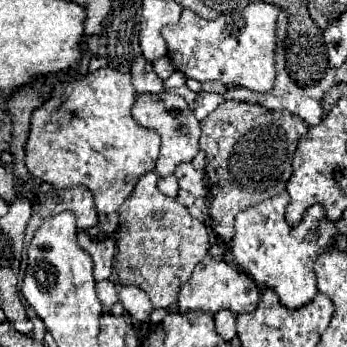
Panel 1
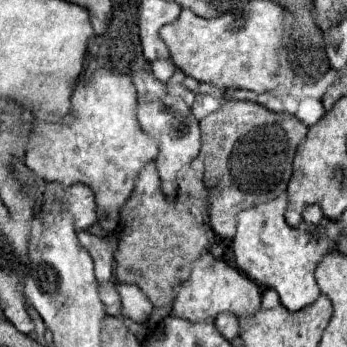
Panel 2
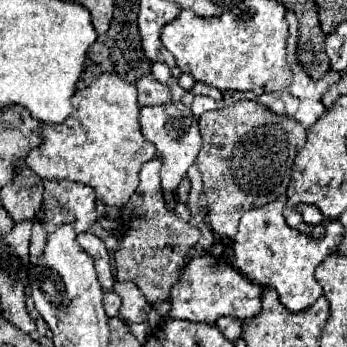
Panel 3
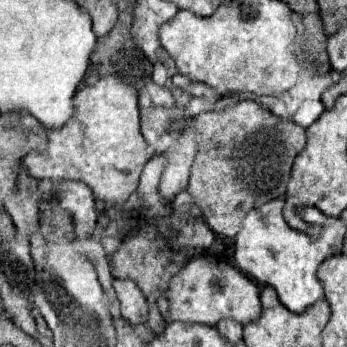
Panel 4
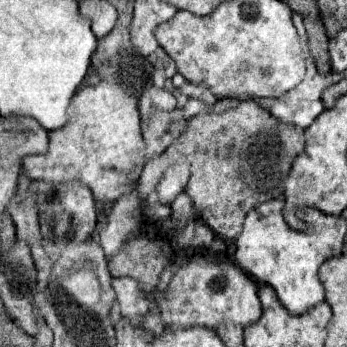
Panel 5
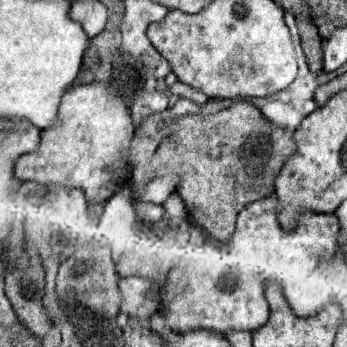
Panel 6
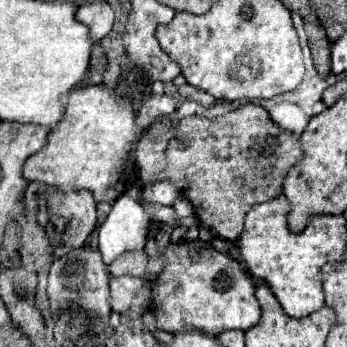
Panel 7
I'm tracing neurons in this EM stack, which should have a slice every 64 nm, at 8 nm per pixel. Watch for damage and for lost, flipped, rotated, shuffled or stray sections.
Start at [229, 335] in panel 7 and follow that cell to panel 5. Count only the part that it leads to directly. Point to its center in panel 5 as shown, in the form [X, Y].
[232, 336]

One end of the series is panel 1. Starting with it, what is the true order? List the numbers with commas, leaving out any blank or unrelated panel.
1, 2, 3, 4, 5, 6, 7

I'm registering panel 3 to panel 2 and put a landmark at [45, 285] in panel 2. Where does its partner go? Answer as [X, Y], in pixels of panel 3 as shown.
[45, 285]

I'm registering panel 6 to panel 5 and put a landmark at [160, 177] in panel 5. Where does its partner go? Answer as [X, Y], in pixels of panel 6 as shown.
[152, 176]

